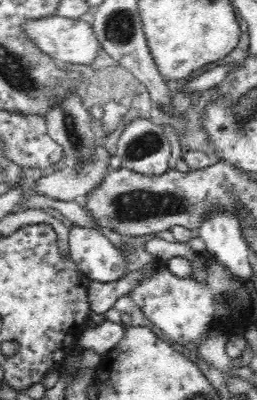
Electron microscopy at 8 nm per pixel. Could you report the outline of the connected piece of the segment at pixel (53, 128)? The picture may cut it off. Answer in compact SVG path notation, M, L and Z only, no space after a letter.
M77 94L66 97L61 105L53 106L45 118L49 135L62 147L64 168L59 164L59 170L42 176L33 185L35 194L48 197L59 202L74 202L86 199L100 185L103 185L110 167L110 156L113 153L103 145L103 140L96 137L94 123L87 110L87 103Z

